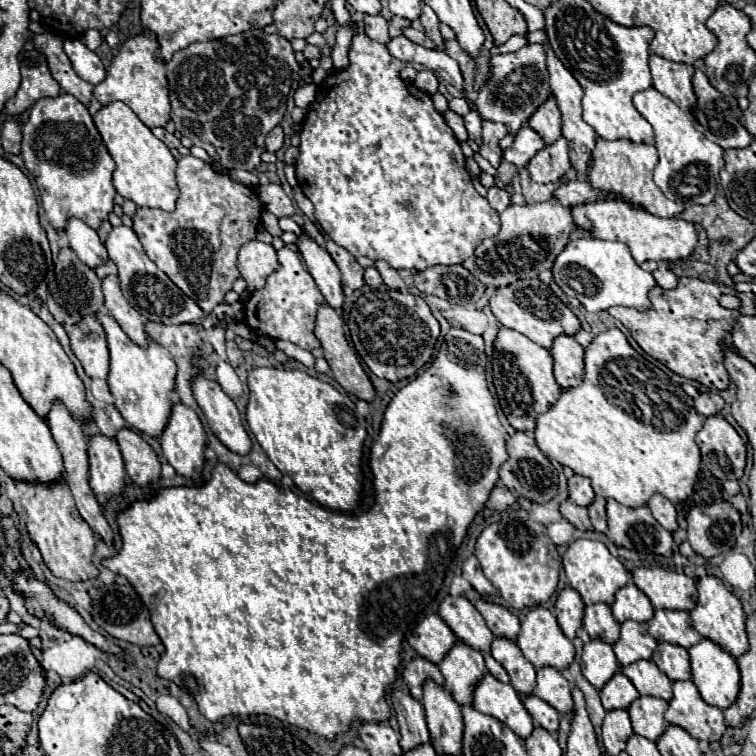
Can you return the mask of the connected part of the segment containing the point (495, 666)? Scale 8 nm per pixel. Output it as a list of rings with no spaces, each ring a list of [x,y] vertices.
[[[489,653],[484,655],[485,664],[489,673],[503,683],[509,683],[509,675],[507,671],[500,665]]]

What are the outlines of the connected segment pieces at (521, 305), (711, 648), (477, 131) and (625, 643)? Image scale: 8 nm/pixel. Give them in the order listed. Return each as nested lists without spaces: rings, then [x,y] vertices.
[[[539,277],[519,279],[515,283],[511,283],[509,287],[497,289],[497,293],[489,301],[489,307],[503,327],[529,337],[531,341],[539,343],[545,349],[551,347],[551,343],[557,335],[561,335],[561,333],[575,335],[581,329],[579,319],[573,315],[573,311]]]
[[[701,639],[689,649],[693,683],[705,703],[727,709],[739,693],[739,667],[731,653],[711,639]]]
[[[471,109],[463,119],[465,119],[465,127],[467,127],[469,139],[475,141],[477,145],[483,143],[481,135],[483,119],[481,119],[481,115],[475,109]]]
[[[623,621],[621,637],[615,641],[613,651],[621,665],[629,665],[639,659],[651,659],[655,647],[657,647],[657,641],[649,635],[645,623]]]

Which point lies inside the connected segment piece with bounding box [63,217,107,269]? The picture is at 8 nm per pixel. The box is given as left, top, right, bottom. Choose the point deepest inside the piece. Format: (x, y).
(83, 240)

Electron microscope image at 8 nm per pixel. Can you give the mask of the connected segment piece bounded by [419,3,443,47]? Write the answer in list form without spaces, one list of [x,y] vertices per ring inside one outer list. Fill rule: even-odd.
[[[421,3],[421,17],[419,17],[421,25],[425,27],[425,33],[427,37],[431,37],[435,41],[435,45],[443,47],[443,39],[441,39],[441,33],[439,33],[439,19],[437,19],[437,13],[427,5],[427,3]]]

